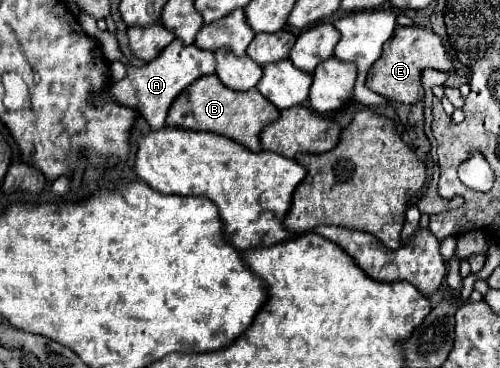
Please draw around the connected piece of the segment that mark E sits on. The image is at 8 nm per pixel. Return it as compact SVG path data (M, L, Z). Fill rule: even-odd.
M397 27L393 37L385 43L383 55L375 65L369 69L367 75L367 87L391 101L399 103L415 103L423 99L423 87L421 87L421 71L423 69L437 69L437 71L453 71L451 57L443 47L443 41L437 33L425 31L423 27Z

